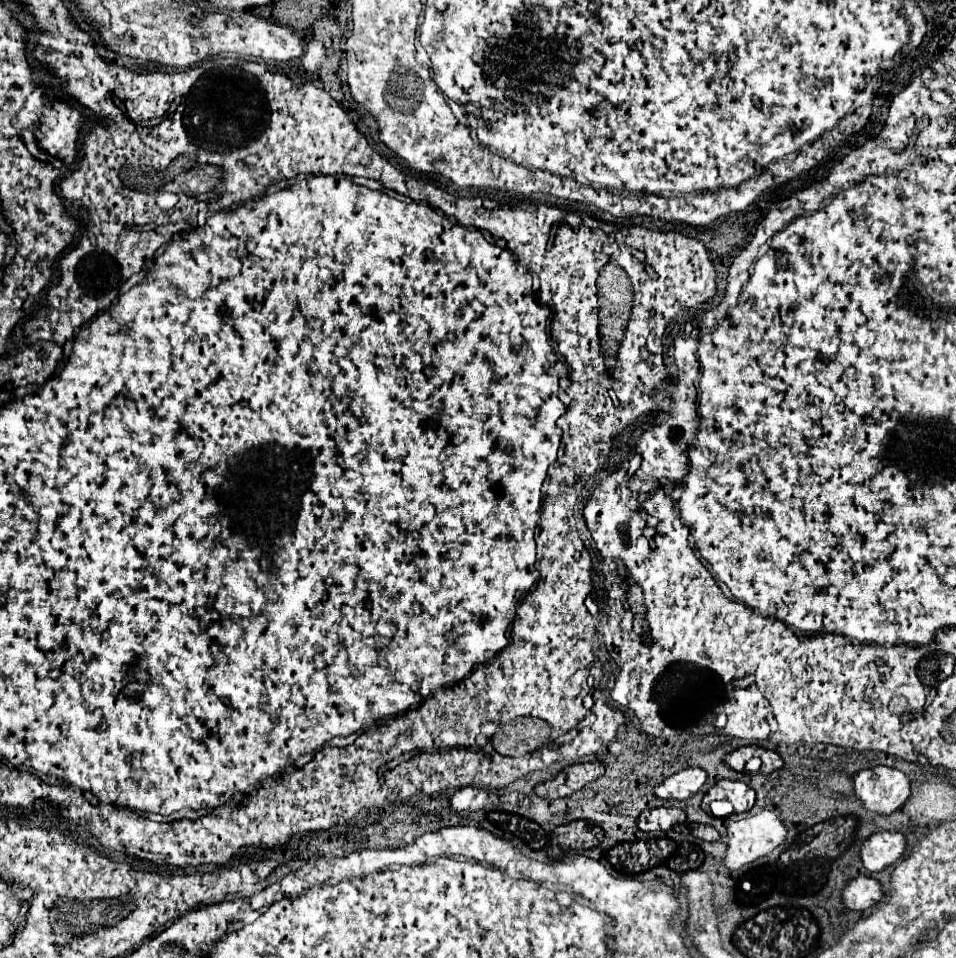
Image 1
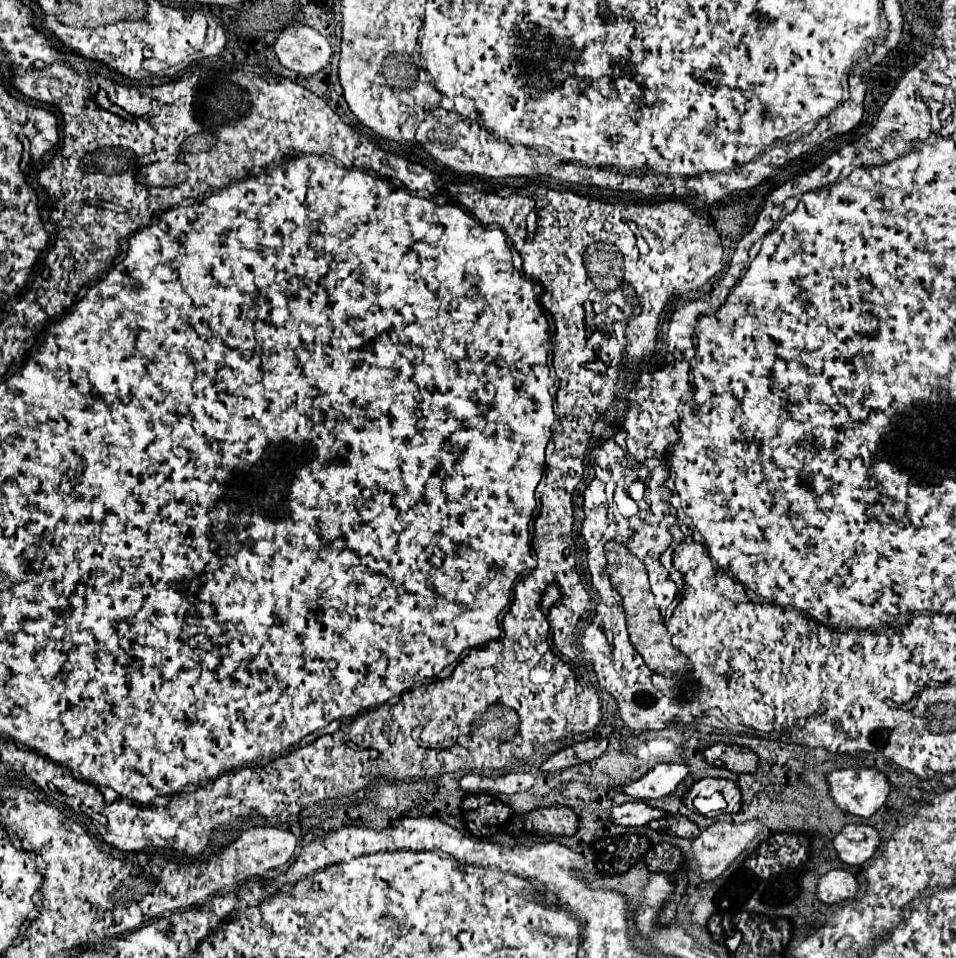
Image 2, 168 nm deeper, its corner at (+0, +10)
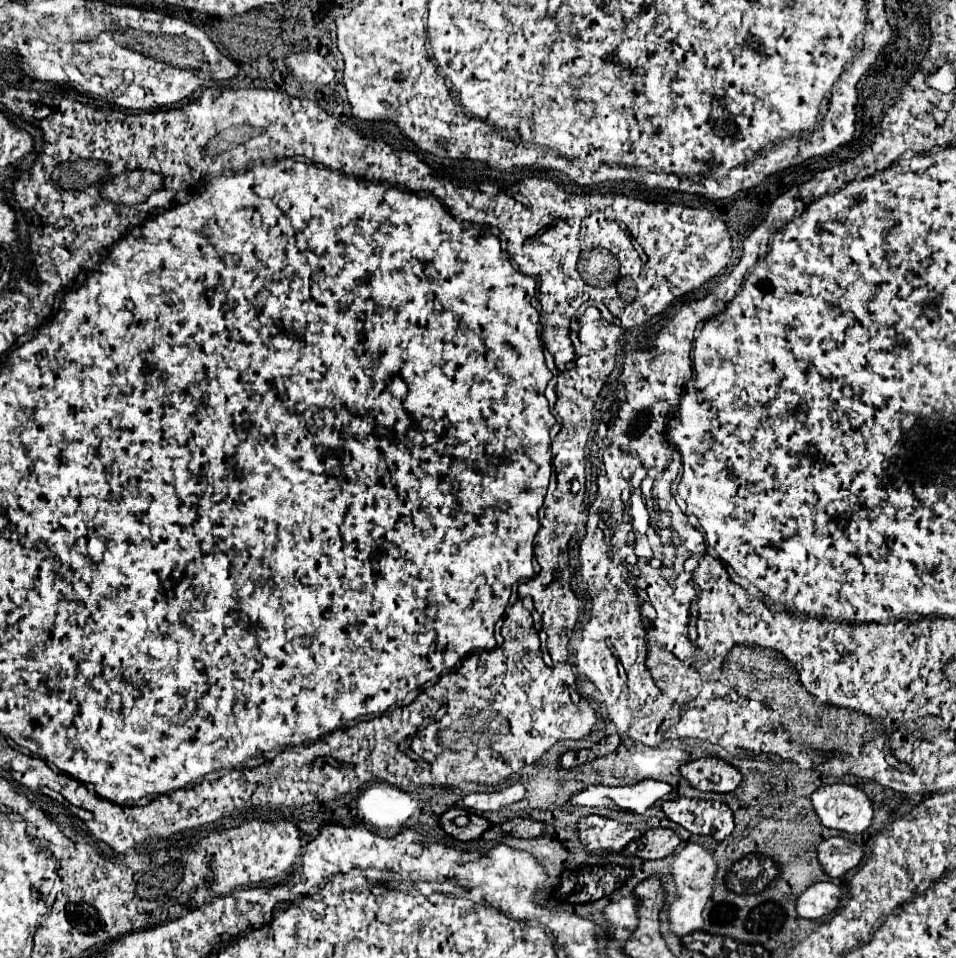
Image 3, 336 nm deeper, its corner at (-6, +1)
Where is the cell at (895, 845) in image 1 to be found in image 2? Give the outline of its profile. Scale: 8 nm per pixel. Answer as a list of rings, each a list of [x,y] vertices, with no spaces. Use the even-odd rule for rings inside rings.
[[[847,825],[833,839],[837,855],[847,865],[863,865],[881,845],[881,835],[871,825]]]

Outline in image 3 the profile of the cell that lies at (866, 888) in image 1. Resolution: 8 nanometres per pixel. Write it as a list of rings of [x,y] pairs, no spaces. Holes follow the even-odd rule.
[[[817,882],[809,886],[797,900],[795,910],[801,918],[817,920],[821,916],[831,914],[841,900],[841,888],[833,882]]]

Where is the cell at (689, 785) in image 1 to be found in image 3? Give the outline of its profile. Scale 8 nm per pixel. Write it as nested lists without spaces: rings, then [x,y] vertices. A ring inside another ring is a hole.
[[[641,780],[631,786],[587,786],[585,790],[573,794],[569,806],[587,806],[587,808],[611,808],[623,812],[641,814],[653,802],[661,800],[671,792],[671,786],[657,780]]]

